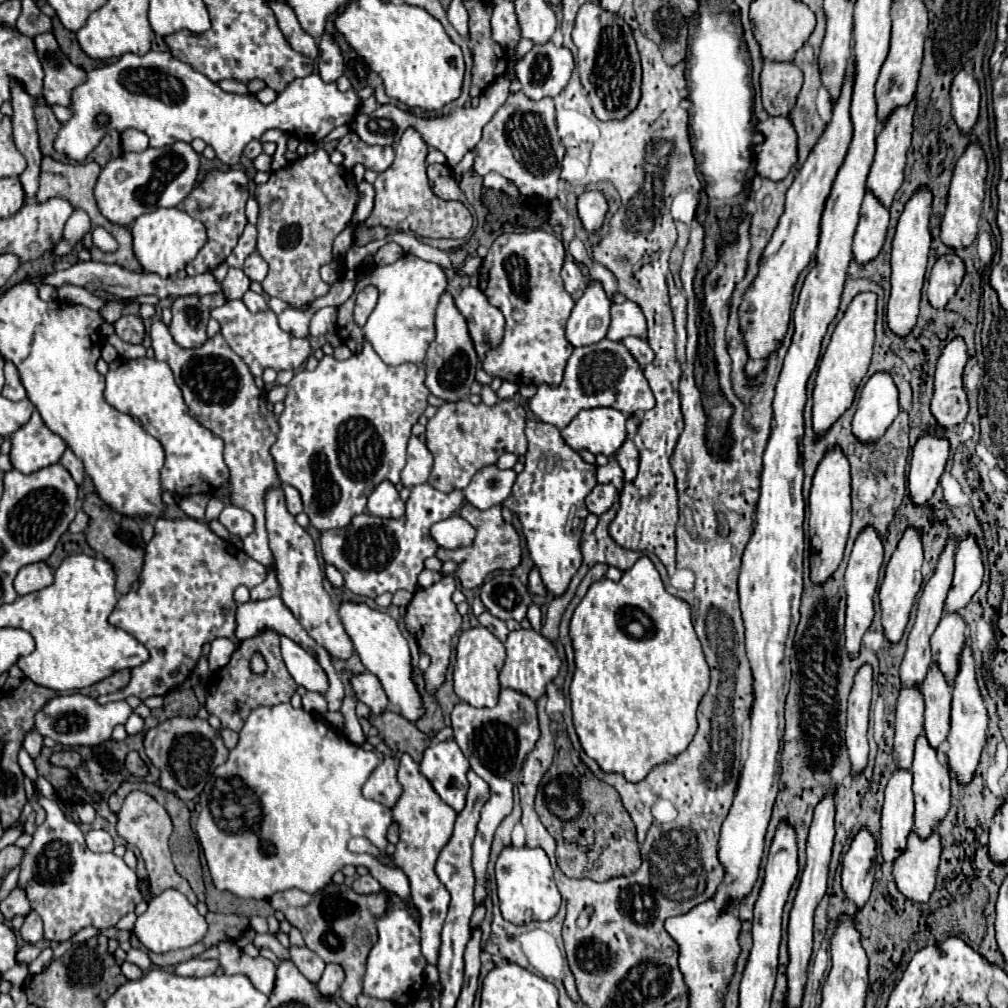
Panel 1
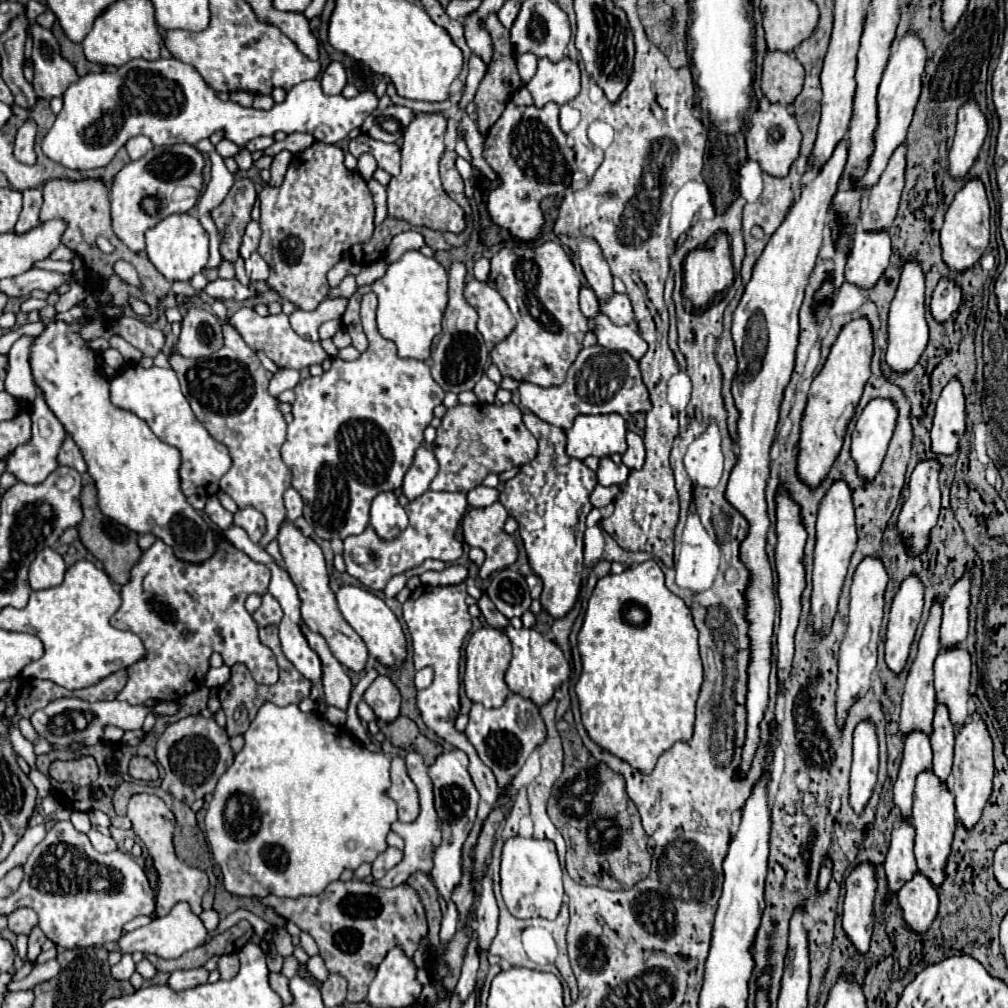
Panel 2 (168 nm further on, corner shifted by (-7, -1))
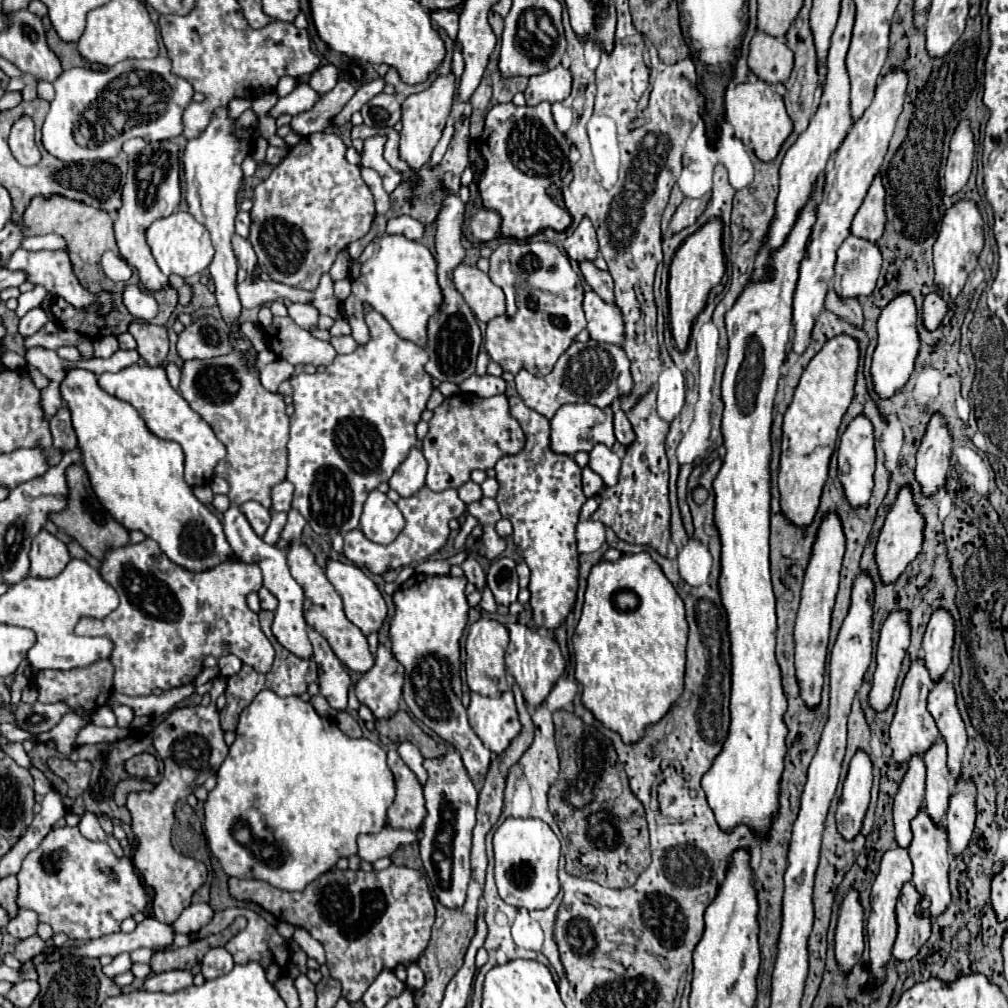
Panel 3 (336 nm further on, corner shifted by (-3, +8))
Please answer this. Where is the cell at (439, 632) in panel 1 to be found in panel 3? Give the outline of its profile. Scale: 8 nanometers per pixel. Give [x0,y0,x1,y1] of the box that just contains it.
[391,573,491,775]

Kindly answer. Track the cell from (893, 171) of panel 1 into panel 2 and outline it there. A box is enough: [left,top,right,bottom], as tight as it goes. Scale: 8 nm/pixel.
[859,146,905,232]

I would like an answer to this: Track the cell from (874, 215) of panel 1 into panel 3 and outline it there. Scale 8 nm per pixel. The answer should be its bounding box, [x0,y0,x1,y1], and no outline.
[833,235,881,297]

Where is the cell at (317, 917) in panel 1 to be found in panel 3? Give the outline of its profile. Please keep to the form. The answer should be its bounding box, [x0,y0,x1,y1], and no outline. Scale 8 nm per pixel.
[229,865,435,1003]

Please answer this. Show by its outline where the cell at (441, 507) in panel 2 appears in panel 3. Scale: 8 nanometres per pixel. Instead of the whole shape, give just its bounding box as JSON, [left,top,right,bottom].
[345,487,465,575]

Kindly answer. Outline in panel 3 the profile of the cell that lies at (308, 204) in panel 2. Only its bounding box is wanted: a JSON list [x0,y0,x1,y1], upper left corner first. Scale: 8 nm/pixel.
[249,133,373,291]

